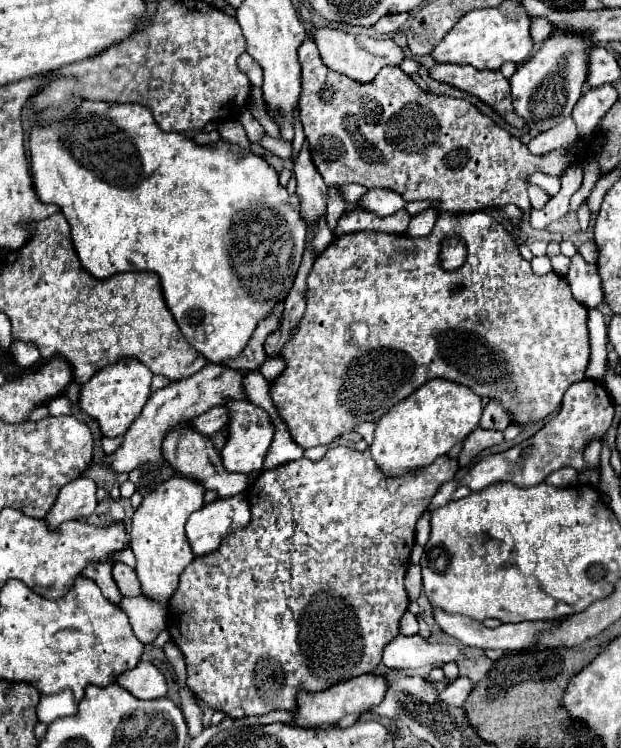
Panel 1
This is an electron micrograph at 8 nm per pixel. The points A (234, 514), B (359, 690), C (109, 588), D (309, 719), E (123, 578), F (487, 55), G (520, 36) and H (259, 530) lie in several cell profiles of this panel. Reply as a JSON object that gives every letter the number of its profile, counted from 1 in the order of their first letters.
{"A":1,"B":2,"C":3,"D":2,"E":4,"F":5,"G":5,"H":6}

